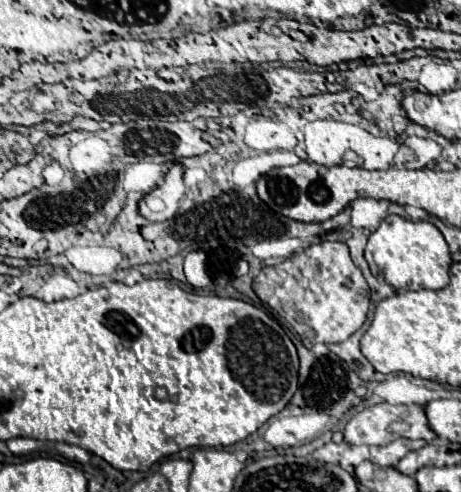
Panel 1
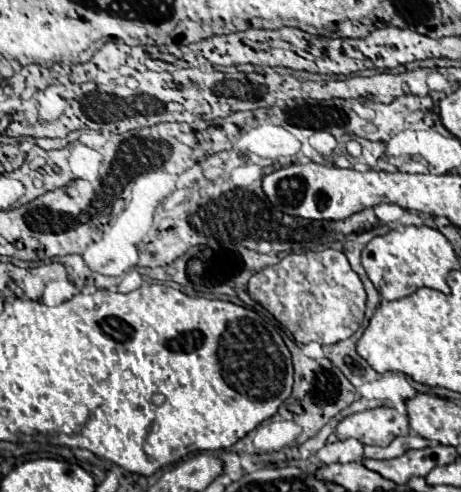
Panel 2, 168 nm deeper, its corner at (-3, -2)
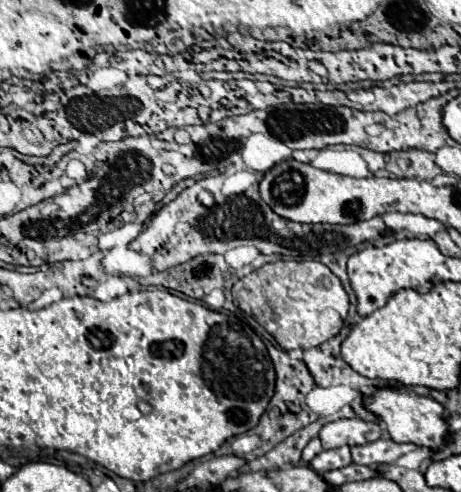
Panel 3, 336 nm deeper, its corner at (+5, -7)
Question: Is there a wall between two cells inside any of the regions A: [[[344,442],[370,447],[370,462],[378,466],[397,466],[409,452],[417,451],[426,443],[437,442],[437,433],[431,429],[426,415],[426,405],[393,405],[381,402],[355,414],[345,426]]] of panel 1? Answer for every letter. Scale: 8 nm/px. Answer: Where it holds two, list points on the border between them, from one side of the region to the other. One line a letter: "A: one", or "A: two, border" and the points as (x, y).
A: two, border (426, 442), (421, 438), (400, 436), (389, 443), (371, 446)

